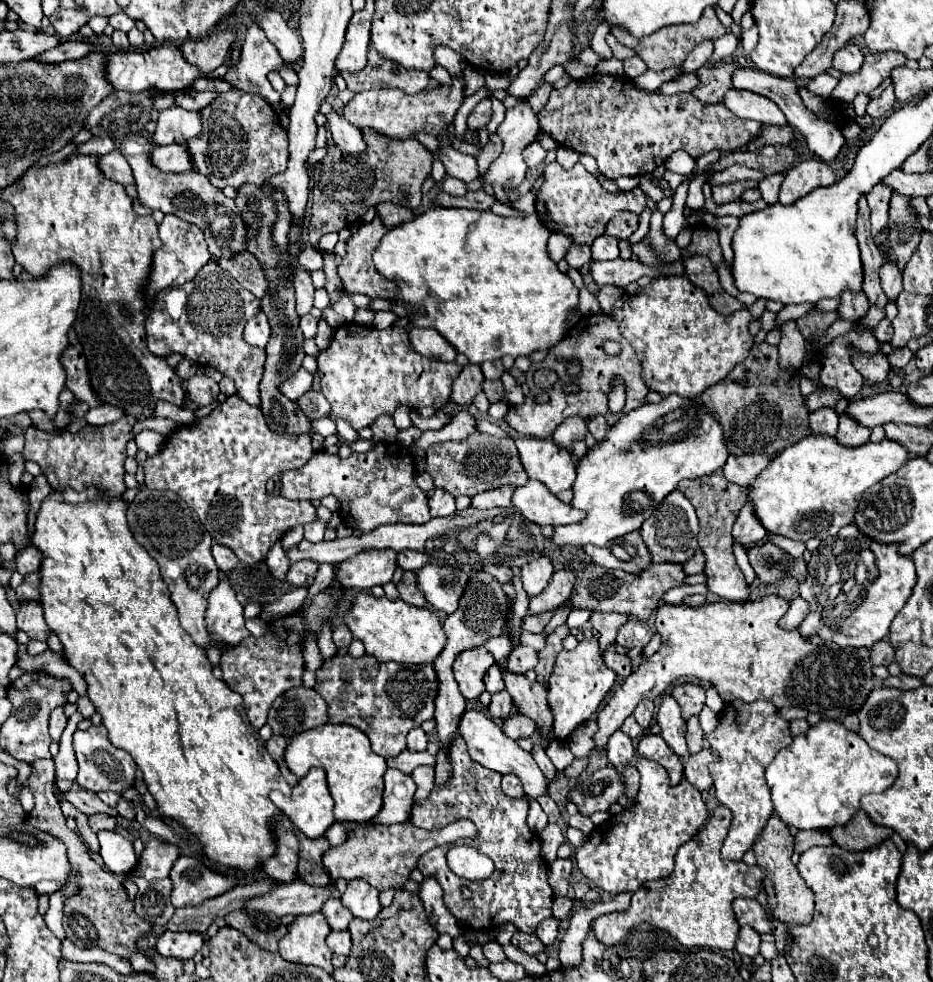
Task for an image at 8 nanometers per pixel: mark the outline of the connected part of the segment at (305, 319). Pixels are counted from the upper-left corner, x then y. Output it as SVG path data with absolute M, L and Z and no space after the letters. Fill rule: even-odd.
M303 315L299 327L301 327L305 339L313 339L315 333L317 333L317 317L313 317L313 315Z

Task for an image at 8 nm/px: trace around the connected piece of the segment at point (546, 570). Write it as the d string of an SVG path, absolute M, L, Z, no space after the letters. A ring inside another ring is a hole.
M539 557L527 565L521 567L521 579L523 579L523 587L527 591L529 597L539 595L547 583L551 581L551 575L555 573L553 561L549 557Z

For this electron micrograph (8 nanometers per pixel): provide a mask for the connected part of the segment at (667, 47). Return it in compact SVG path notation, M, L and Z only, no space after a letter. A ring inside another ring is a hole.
M707 7L697 23L693 23L693 25L669 25L669 27L663 27L663 29L651 33L651 35L645 35L643 39L635 39L629 31L623 31L623 27L611 27L611 33L615 35L615 39L619 43L623 43L625 47L635 49L635 53L645 61L645 65L649 69L653 69L653 71L665 71L667 67L679 67L685 61L685 57L689 55L689 51L693 51L701 41L705 41L705 39L715 41L721 35L725 35L727 29L715 17L713 7Z

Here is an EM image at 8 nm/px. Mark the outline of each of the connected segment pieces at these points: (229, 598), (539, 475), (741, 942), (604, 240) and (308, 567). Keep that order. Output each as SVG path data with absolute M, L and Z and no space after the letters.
M221 579L221 583L209 595L207 629L217 641L227 645L241 643L251 635L245 627L243 605L237 601L233 585L227 579Z
M509 433L505 437L515 441L529 479L543 481L553 495L573 487L577 469L567 449L555 445L551 439L511 437Z
M741 927L739 931L739 939L735 945L735 951L739 955L747 955L747 957L755 957L759 953L759 945L761 945L761 935L755 933L753 927Z
M601 235L599 239L593 241L591 253L593 253L593 259L595 261L617 259L619 257L619 241L617 239L611 239L609 235Z
M303 559L299 563L293 563L289 573L287 573L287 581L289 583L307 583L309 579L315 579L319 571L319 563L311 561L311 559Z

